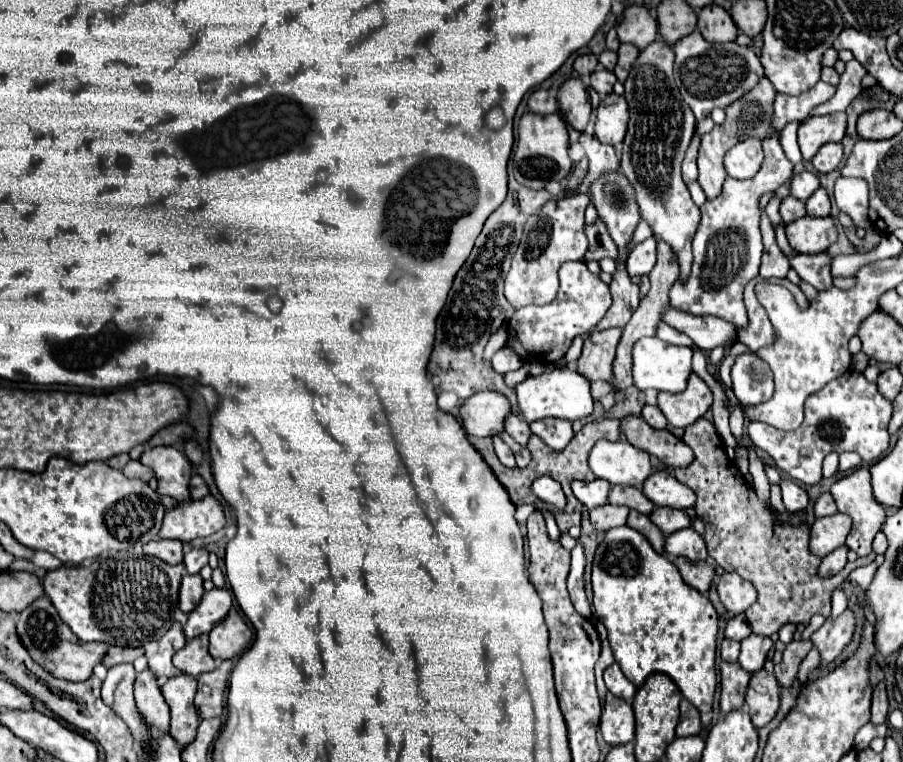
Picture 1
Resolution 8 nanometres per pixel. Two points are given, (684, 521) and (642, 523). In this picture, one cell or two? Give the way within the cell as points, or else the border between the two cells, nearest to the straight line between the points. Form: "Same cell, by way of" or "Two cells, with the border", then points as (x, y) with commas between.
Two cells, with the border (650, 516), (652, 523), (665, 536)

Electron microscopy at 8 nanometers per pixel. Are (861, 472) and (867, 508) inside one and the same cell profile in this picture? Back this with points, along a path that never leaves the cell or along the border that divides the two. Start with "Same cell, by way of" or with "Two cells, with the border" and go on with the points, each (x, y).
Same cell, by way of (858, 490)

